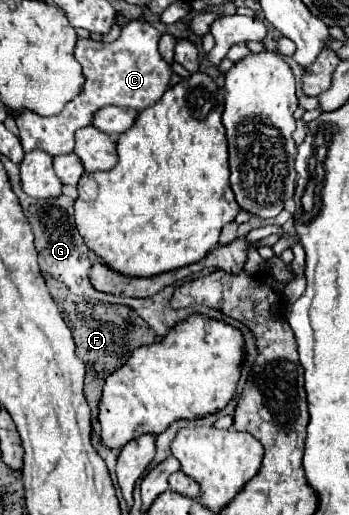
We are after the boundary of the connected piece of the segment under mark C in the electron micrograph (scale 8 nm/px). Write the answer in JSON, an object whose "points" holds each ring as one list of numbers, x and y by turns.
{"points":[[144,20,128,22,122,28,120,38,112,44,96,42,92,38,80,40,80,64,86,76,82,94,70,100,68,106,56,116,42,118,30,112,22,112,20,116,16,116,18,136,20,136,24,150,32,152,38,148,38,150,48,152,50,156,68,154,74,150,74,132,84,126,90,126,92,116,100,108,110,106,110,104,130,106,136,110,154,106,166,92,170,74,172,74,172,68,162,60,158,52,158,40,160,40,160,32]]}

